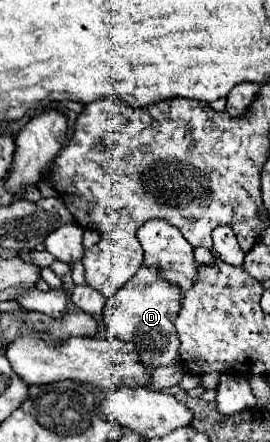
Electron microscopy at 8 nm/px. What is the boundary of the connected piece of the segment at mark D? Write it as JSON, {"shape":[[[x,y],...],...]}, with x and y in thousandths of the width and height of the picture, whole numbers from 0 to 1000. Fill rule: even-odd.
{"shape":[[[526,600],[511,618],[430,663],[415,667],[385,699],[378,722],[385,738],[400,735],[407,758],[489,771],[519,799],[533,826],[578,830],[630,830],[667,826],[659,812],[659,753],[644,744],[644,717],[667,708],[674,690],[674,658],[659,645],[593,627],[593,609],[548,609]]]}

